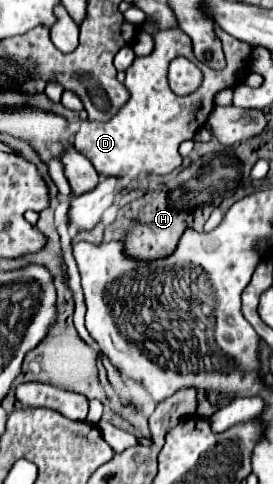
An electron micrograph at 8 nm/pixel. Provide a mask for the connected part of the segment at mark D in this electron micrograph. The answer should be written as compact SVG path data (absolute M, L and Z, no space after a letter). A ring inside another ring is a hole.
M218 26L216 30L218 36L222 38L224 52L228 56L226 70L216 72L204 66L202 62L196 62L192 52L192 42L180 28L154 34L154 44L156 44L154 52L150 56L136 58L132 66L126 70L124 86L130 92L128 102L106 122L90 122L90 120L80 122L80 130L74 136L74 148L92 162L98 174L136 180L140 174L166 176L182 166L182 156L178 152L178 146L184 140L192 140L194 132L206 124L206 114L210 114L210 110L214 108L212 102L214 94L234 84L234 72L246 68L246 60L250 54L250 44L232 38L230 34L222 32ZM176 56L188 58L204 74L202 86L187 96L178 96L168 88L166 70L170 60L174 60Z

